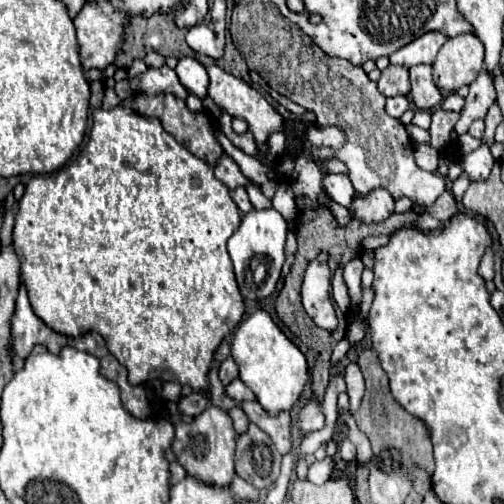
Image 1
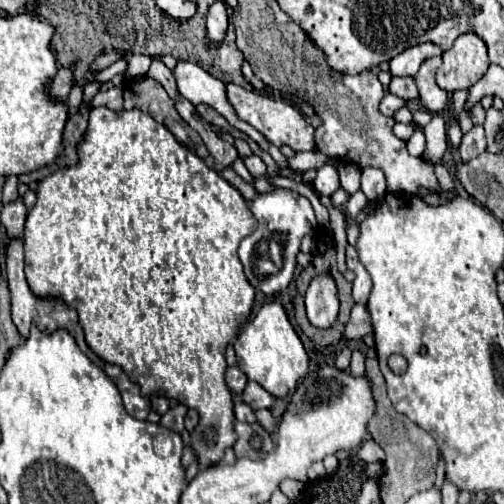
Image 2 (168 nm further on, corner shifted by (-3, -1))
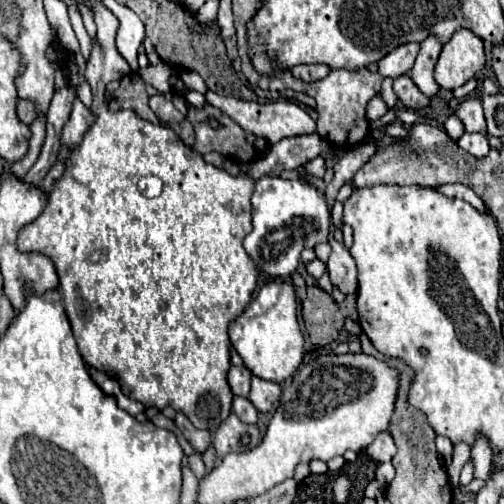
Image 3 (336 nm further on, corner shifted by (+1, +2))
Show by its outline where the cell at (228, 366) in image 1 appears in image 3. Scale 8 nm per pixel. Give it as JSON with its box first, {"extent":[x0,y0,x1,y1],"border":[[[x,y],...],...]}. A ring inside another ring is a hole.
{"extent":[228,366,252,396],"border":[[[232,366],[230,372],[228,372],[228,384],[230,384],[230,388],[232,388],[232,392],[236,396],[248,396],[248,392],[250,392],[250,378],[252,378],[252,374],[244,366],[240,366],[240,368]]]}

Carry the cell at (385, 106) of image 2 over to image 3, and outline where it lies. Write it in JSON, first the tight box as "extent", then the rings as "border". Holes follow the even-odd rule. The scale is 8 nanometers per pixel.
{"extent":[368,94,388,120],"border":[[[378,94],[376,98],[372,98],[370,102],[368,102],[368,120],[376,120],[376,118],[380,118],[380,116],[384,116],[386,114],[386,110],[388,110],[388,106],[386,106],[386,102],[382,100],[382,96]]]}

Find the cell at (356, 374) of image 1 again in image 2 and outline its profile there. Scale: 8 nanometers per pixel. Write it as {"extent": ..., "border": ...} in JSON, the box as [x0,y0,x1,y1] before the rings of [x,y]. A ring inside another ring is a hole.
{"extent":[350,349,366,375],"border":[[[358,349],[352,351],[352,363],[350,363],[352,375],[362,375],[362,373],[364,373],[364,359],[366,359],[366,357],[364,357]]]}

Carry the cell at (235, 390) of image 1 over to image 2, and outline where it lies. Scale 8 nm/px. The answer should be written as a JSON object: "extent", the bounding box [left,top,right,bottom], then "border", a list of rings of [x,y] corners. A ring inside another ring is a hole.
{"extent":[242,381,276,411],"border":[[[248,381],[244,393],[242,393],[244,403],[248,403],[254,411],[256,409],[270,409],[276,401],[274,395],[270,395],[262,385],[258,385],[256,381]]]}

